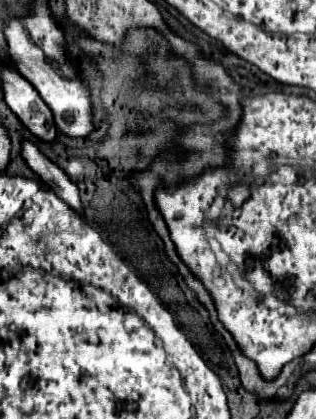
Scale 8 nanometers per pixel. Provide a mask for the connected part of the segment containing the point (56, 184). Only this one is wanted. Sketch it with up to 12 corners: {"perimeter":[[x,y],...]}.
{"perimeter":[[31,142],[21,156],[83,218],[77,186]]}

